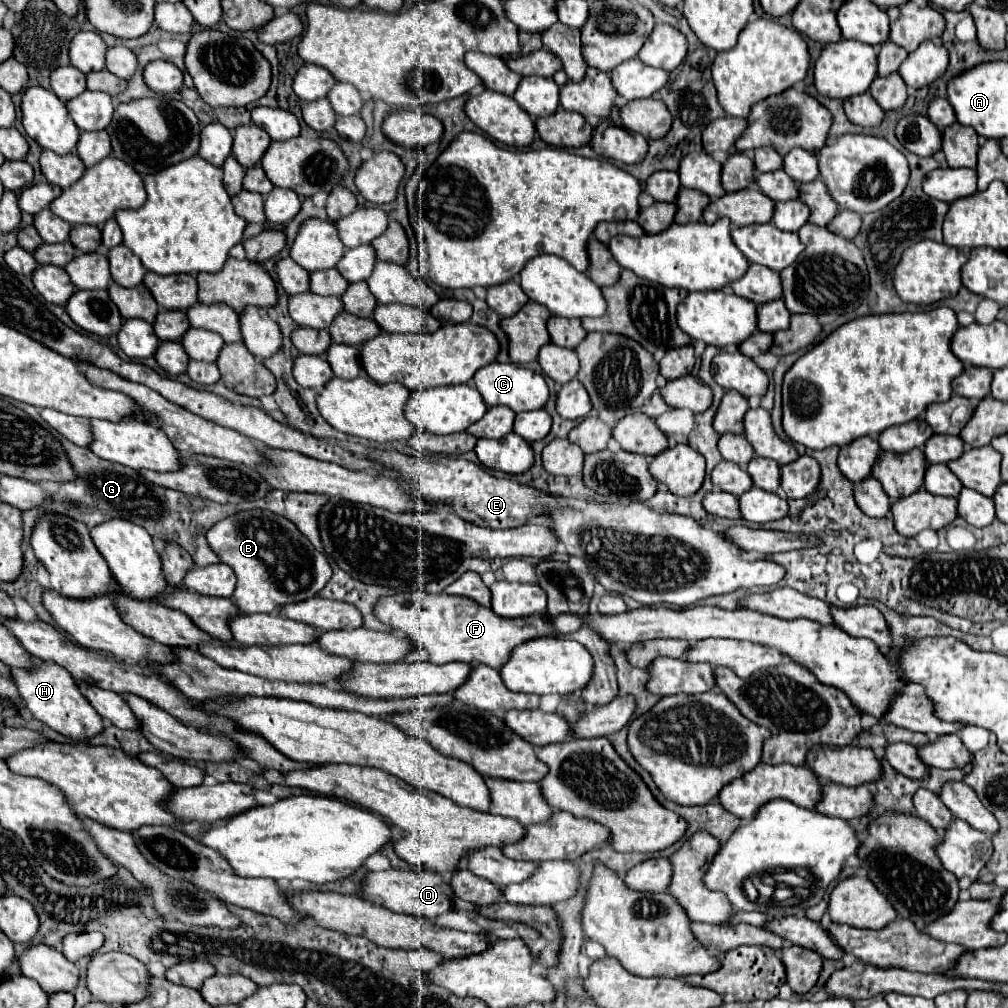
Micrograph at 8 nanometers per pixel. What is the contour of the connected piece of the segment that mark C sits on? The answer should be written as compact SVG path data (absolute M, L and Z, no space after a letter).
M496 361L496 363L484 367L480 373L476 373L474 383L476 383L476 389L482 393L482 399L488 407L506 405L516 413L544 409L544 405L550 397L548 385L546 385L542 375L538 375L538 373L526 369L526 367L516 367L514 363L498 363Z

